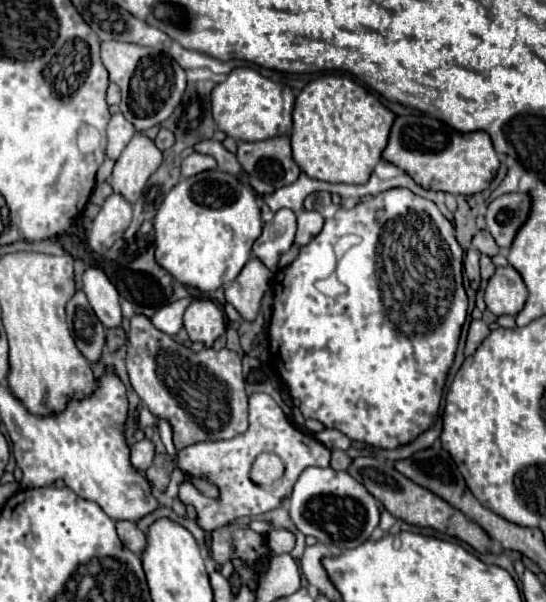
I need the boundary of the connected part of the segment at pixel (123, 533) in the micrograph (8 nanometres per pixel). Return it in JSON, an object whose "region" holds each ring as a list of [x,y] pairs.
{"region":[[[118,521],[116,529],[118,529],[118,537],[120,537],[122,545],[126,549],[130,549],[132,553],[142,555],[142,551],[146,549],[146,535],[130,521]]]}

